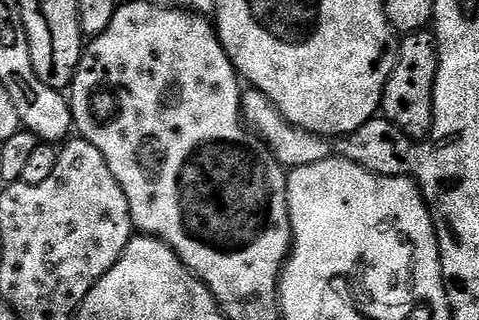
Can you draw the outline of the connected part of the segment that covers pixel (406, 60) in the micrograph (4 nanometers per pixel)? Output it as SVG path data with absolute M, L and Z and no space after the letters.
M431 30L409 31L399 40L396 48L396 64L386 81L383 118L408 136L409 140L427 139L432 128L434 113L434 81L438 73L438 45Z

